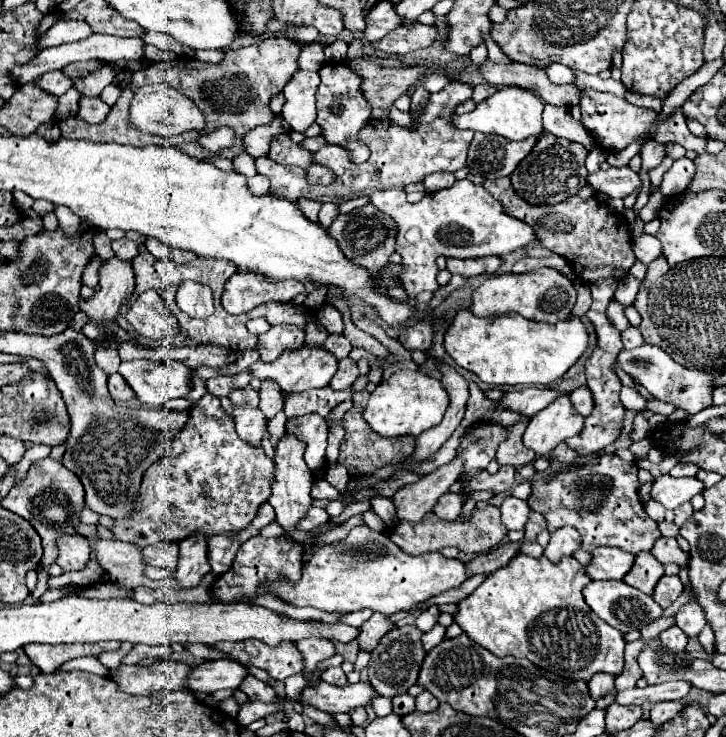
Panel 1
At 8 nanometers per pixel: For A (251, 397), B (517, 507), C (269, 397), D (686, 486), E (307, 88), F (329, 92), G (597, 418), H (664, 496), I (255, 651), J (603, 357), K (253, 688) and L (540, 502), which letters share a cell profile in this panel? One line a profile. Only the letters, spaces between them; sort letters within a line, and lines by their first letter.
A
B
C
D H
E
F
G J
I
K
L

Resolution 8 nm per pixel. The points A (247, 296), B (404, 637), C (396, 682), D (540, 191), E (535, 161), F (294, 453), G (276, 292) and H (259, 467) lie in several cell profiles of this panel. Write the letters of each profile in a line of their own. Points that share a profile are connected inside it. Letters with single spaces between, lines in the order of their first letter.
A G
B C
D E
F
H

